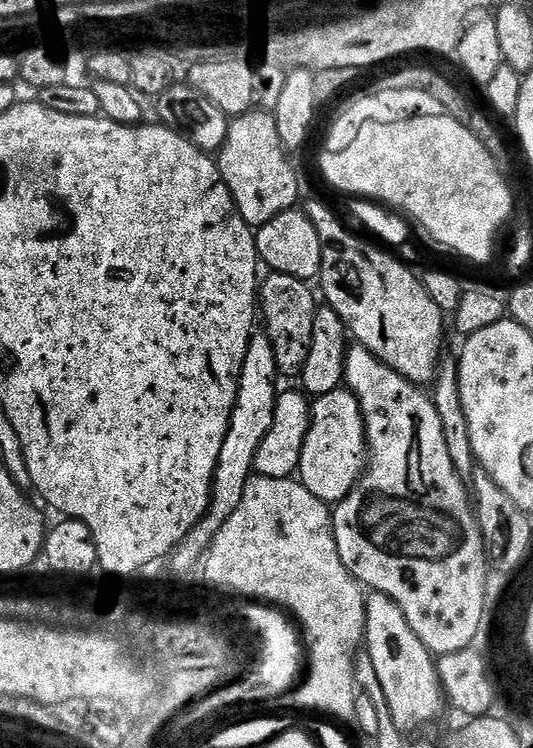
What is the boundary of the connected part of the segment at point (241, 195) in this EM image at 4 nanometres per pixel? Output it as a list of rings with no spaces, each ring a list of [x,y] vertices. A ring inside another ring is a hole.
[[[253,110],[229,123],[226,142],[218,153],[220,173],[236,203],[236,210],[253,230],[270,218],[291,212],[297,207],[300,180],[291,164],[290,153],[278,134],[278,122],[271,111]]]

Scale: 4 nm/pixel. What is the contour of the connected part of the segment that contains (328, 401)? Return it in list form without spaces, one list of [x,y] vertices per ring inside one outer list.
[[[343,387],[311,401],[312,421],[302,446],[298,479],[322,503],[335,506],[352,493],[364,474],[368,459],[368,434],[364,431],[364,415],[353,392]]]

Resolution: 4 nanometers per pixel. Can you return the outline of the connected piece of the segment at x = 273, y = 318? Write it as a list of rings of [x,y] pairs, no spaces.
[[[269,271],[268,277],[263,277],[262,283],[258,288],[258,312],[262,317],[263,331],[270,338],[272,349],[274,350],[274,362],[276,363],[276,371],[281,377],[296,376],[303,377],[304,367],[310,358],[310,342],[314,338],[314,318],[316,317],[316,309],[318,307],[317,293],[312,293],[309,281],[299,280],[298,278],[290,278],[290,274],[282,274],[281,272]]]

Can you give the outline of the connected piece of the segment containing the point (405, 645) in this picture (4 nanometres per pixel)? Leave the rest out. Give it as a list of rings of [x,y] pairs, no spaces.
[[[369,591],[364,601],[366,606],[366,630],[364,644],[366,645],[366,660],[373,664],[378,674],[382,692],[386,694],[393,722],[401,730],[420,728],[440,716],[440,711],[446,708],[446,697],[440,687],[440,676],[436,673],[437,661],[428,647],[421,642],[418,634],[410,630],[410,622],[406,622],[406,614],[402,614],[386,594]]]

